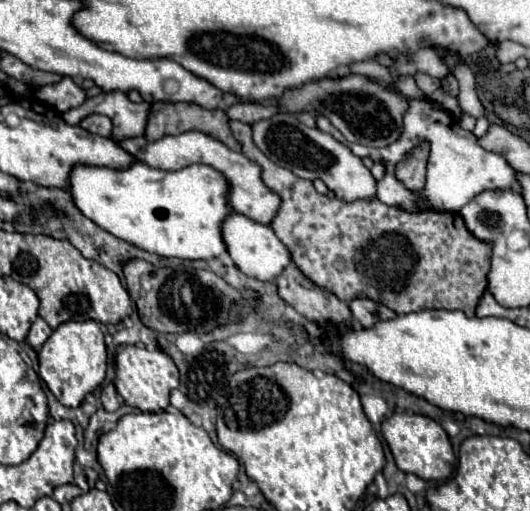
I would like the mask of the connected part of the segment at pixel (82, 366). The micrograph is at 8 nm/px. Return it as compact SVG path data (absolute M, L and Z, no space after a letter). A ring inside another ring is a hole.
M93 319L65 321L51 333L39 351L39 375L63 405L77 407L81 405L83 397L105 379L105 361L107 353L101 325Z

